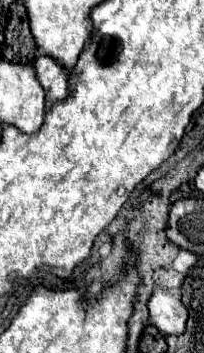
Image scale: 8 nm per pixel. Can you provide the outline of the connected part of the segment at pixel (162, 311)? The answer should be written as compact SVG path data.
M156 287L148 299L148 311L152 323L162 333L182 333L186 327L186 307L168 289Z

